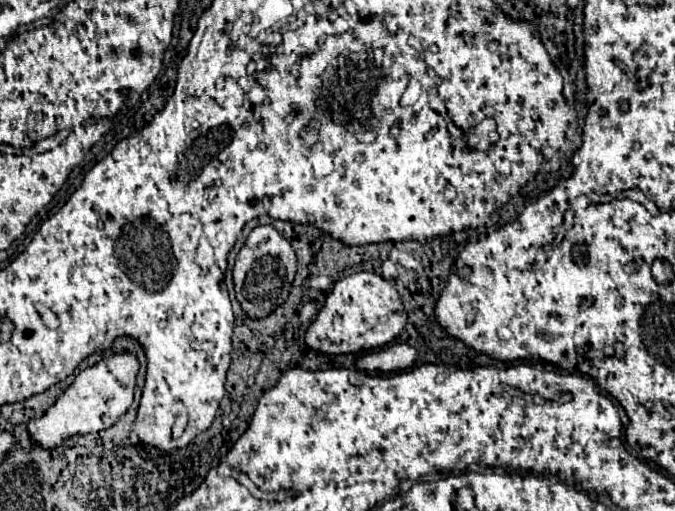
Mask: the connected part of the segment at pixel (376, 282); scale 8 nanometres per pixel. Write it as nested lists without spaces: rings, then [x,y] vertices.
[[[356,272],[356,274],[350,274],[350,276],[342,278],[340,282],[336,282],[336,286],[328,294],[326,304],[320,310],[318,318],[306,330],[306,344],[310,348],[326,352],[326,354],[356,354],[362,350],[380,348],[382,344],[394,340],[405,326],[406,312],[402,310],[402,300],[400,300],[396,288],[382,276],[376,276],[374,272]]]

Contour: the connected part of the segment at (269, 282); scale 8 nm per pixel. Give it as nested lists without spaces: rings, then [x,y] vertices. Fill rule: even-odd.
[[[266,224],[266,226],[256,226],[250,232],[242,250],[236,256],[236,266],[234,266],[236,298],[250,318],[264,318],[274,308],[284,304],[284,300],[290,294],[290,286],[296,274],[296,264],[298,258],[294,248],[276,228]]]

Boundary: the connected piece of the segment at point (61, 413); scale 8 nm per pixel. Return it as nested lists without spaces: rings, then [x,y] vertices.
[[[120,352],[108,358],[102,358],[94,366],[82,370],[74,382],[66,388],[66,392],[56,400],[52,408],[38,420],[30,420],[28,430],[32,440],[42,444],[44,448],[56,448],[62,444],[64,438],[74,434],[90,434],[110,428],[132,404],[134,388],[136,388],[136,374],[140,370],[140,362],[134,352]]]

